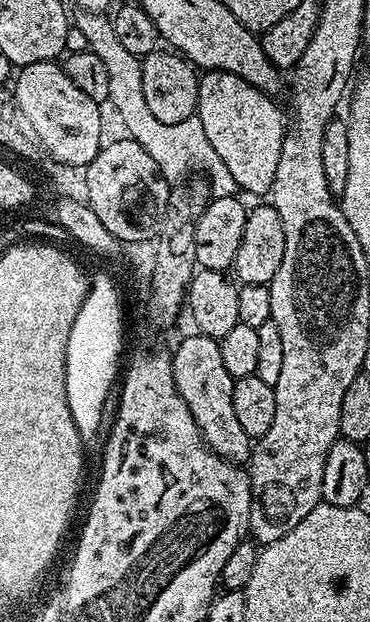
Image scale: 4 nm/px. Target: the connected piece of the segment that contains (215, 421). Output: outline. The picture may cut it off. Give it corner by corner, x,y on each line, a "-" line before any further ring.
206,334
191,335
180,339
176,343
177,351
172,351
173,375
175,388
179,396
191,408
191,416
201,430
203,440
221,458
238,464
249,461
251,453
251,439
239,424
235,416
233,403
233,383
235,379
223,368
223,352
218,339
208,338

